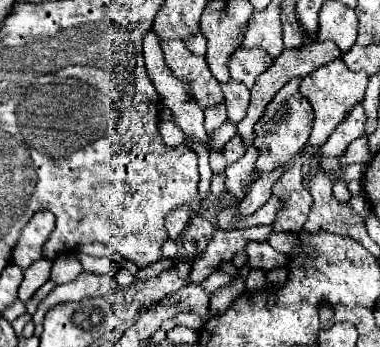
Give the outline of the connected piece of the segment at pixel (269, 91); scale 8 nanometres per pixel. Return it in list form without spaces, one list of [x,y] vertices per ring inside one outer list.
[[[313,41],[313,43],[307,43],[307,45],[299,47],[299,49],[285,49],[285,51],[277,57],[277,61],[273,61],[273,65],[271,65],[269,69],[265,69],[265,71],[257,77],[257,81],[255,81],[255,85],[253,85],[253,89],[251,89],[251,103],[249,103],[247,115],[245,115],[245,119],[237,125],[237,127],[239,127],[239,135],[241,135],[245,141],[253,139],[253,127],[255,127],[255,123],[259,121],[259,117],[263,115],[263,109],[265,109],[267,103],[275,97],[275,93],[277,93],[287,81],[291,81],[291,77],[305,77],[305,75],[309,75],[311,71],[315,71],[317,67],[327,65],[329,61],[339,59],[339,57],[342,57],[342,53],[337,49],[337,45],[331,45],[331,41]]]

